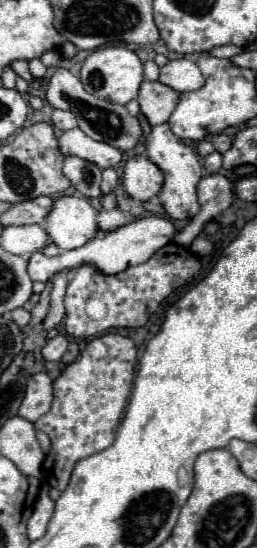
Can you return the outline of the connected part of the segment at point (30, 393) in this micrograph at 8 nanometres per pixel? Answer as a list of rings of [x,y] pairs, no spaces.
[[[36,373],[28,379],[26,395],[20,405],[18,415],[30,419],[32,423],[50,411],[52,405],[52,377],[48,373]]]

